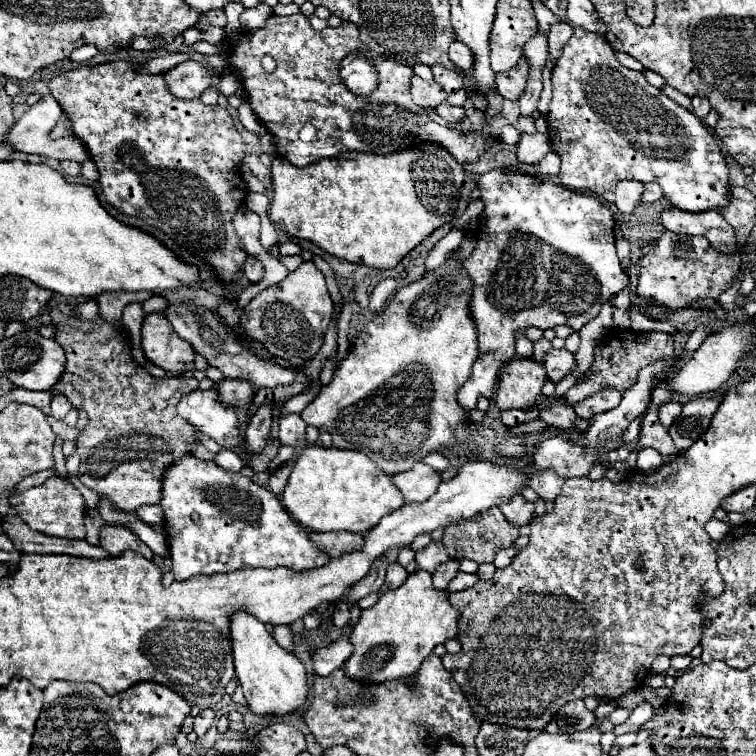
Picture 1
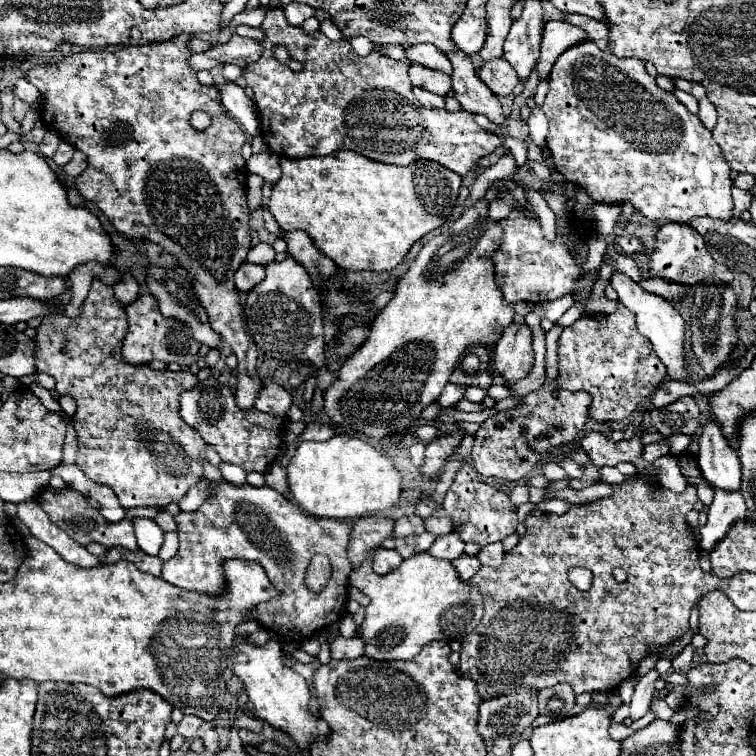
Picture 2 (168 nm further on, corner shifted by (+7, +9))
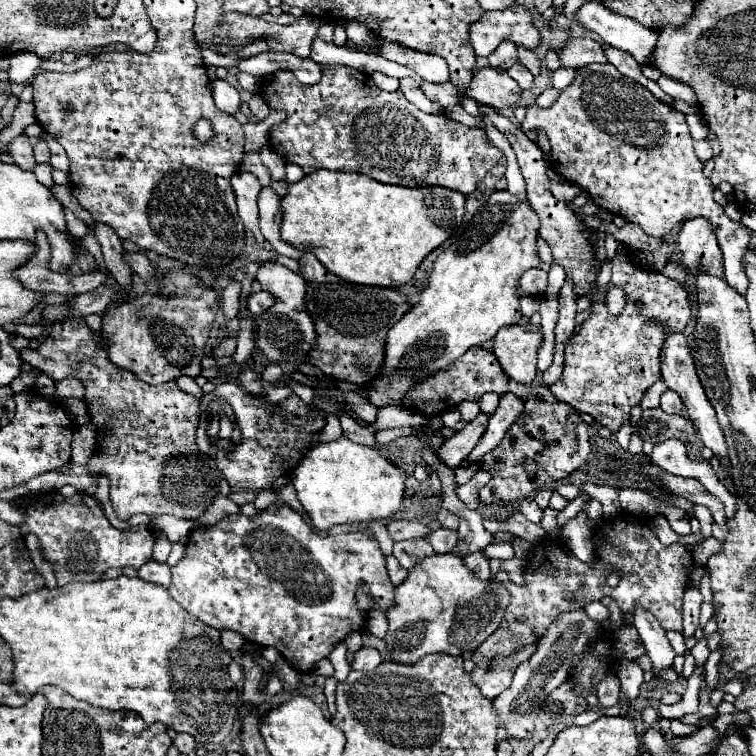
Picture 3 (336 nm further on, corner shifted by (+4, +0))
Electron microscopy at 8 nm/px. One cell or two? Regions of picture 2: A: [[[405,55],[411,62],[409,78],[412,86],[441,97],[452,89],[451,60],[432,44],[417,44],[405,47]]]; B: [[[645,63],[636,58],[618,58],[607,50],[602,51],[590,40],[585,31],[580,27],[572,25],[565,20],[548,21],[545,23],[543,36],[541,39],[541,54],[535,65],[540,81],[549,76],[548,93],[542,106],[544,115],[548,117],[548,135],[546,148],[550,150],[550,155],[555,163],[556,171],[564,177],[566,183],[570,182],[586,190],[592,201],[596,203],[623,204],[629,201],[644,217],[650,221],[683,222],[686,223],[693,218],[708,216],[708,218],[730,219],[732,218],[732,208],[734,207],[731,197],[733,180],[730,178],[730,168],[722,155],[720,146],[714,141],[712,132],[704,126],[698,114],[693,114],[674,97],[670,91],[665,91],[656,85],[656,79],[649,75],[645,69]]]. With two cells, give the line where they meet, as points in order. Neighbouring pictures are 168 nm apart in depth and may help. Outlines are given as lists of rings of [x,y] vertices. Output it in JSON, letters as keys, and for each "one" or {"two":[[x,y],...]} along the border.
{"A":{"two":[[411,63],[416,62],[450,76]]},"B":{"two":[[589,38],[569,46],[553,62],[549,76]]}}

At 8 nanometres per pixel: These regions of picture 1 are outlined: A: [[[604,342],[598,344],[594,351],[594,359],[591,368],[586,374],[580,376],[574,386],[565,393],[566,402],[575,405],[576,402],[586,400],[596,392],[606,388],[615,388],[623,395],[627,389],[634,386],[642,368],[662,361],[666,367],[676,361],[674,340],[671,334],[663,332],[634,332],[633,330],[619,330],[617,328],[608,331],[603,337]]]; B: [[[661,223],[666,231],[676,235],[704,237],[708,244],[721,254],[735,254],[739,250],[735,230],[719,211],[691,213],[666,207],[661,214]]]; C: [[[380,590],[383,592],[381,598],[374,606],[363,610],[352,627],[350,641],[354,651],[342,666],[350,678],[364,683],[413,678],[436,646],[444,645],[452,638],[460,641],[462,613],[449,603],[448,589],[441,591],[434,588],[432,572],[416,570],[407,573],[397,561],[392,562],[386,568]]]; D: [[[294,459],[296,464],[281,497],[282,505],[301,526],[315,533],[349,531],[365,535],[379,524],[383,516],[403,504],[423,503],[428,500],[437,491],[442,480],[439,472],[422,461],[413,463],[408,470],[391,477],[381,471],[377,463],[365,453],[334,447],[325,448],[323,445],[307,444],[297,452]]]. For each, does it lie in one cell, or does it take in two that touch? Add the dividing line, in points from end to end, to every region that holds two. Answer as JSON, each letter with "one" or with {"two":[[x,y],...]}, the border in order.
{"A":"one","B":"one","C":{"two":[[409,573],[402,584],[383,593]]},"D":{"two":[[392,477],[391,481],[402,493],[404,503]]}}

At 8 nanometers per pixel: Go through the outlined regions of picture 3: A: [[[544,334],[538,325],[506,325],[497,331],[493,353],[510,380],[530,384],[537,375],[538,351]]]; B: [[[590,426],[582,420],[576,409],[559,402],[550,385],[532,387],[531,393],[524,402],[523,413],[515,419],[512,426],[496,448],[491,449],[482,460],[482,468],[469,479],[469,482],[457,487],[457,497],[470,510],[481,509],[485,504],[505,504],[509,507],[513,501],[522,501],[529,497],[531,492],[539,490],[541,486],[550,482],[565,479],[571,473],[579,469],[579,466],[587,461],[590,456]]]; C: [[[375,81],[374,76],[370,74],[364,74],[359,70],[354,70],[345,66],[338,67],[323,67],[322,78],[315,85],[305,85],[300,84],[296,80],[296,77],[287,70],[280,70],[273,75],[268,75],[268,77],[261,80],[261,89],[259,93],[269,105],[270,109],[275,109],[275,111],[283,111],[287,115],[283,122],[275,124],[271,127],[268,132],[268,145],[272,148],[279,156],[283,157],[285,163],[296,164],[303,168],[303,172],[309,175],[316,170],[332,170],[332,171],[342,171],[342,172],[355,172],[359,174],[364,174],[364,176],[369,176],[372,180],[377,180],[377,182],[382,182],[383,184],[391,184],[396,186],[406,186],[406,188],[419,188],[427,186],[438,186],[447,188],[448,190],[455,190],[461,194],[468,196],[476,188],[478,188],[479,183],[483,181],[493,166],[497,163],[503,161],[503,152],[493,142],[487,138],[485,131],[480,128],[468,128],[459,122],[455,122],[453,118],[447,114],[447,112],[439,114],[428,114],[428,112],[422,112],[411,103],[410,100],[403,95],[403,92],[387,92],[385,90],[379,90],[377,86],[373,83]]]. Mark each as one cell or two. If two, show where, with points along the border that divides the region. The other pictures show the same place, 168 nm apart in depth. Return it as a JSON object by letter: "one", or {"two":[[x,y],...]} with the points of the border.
{"A":"one","B":{"two":[[482,467],[490,473],[491,478],[478,492],[481,506]]},"C":"one"}

